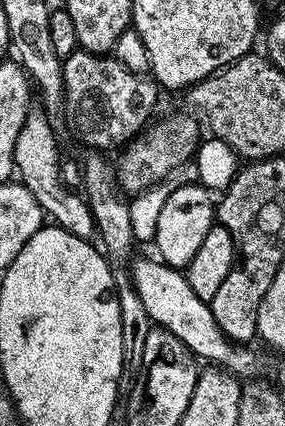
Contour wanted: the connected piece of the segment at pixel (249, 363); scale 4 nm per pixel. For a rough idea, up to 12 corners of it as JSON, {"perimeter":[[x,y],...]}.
{"perimeter":[[154,256],[129,265],[145,311],[196,358],[240,379],[258,355],[230,341],[186,276]]}

